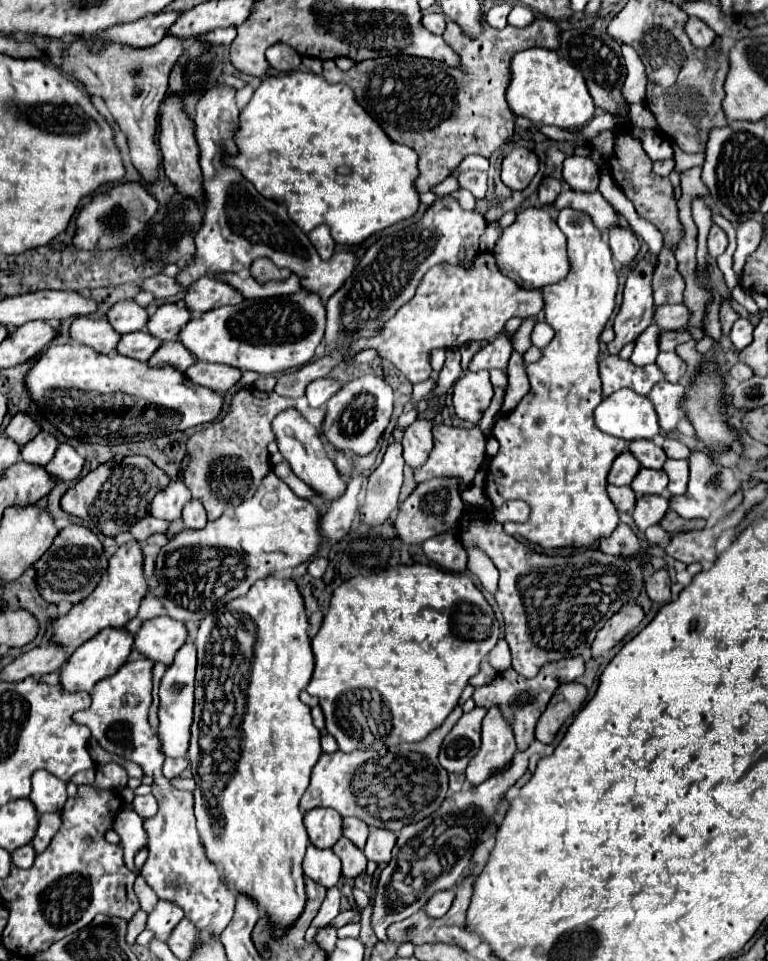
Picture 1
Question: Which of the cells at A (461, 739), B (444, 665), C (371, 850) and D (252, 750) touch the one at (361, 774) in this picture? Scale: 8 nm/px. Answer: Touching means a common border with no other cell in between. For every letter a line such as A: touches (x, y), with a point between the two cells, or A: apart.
A: touches (442, 743)
B: touches (401, 742)
C: touches (384, 828)
D: touches (310, 775)

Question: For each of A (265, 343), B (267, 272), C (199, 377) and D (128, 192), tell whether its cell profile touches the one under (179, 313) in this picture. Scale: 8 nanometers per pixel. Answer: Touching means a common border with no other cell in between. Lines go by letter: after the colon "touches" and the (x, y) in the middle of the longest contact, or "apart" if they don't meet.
A: touches (181, 328)
B: apart
C: apart
D: apart

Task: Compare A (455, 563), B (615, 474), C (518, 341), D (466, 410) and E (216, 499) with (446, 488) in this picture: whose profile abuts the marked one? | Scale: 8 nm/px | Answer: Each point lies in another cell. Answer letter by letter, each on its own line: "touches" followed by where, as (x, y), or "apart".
A: touches (436, 535)
B: apart
C: apart
D: apart
E: apart

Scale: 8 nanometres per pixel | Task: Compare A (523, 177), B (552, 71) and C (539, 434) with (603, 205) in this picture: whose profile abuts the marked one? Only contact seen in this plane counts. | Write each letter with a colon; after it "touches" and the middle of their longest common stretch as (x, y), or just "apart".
A: apart
B: apart
C: touches (586, 214)

